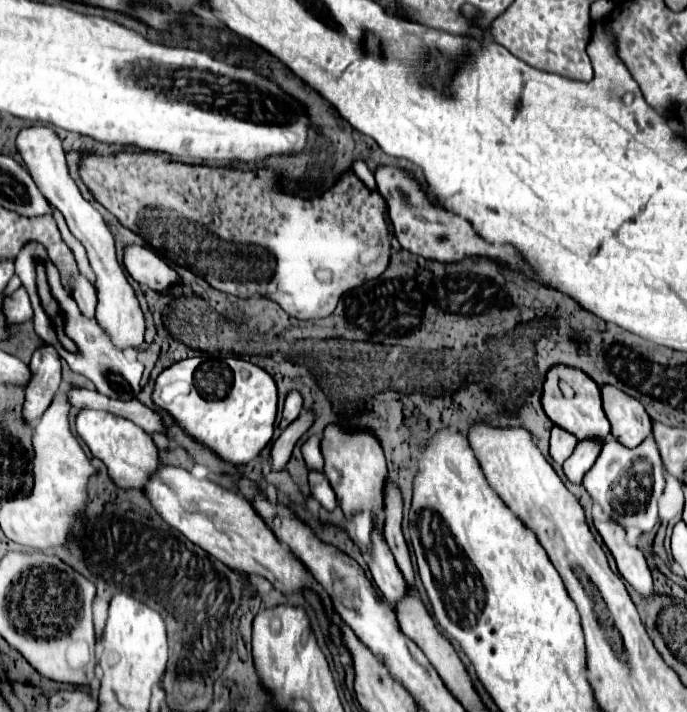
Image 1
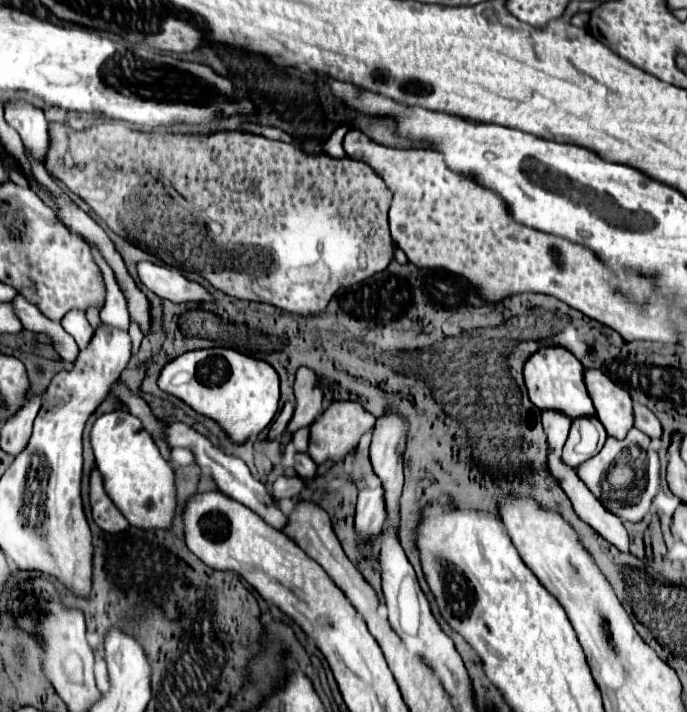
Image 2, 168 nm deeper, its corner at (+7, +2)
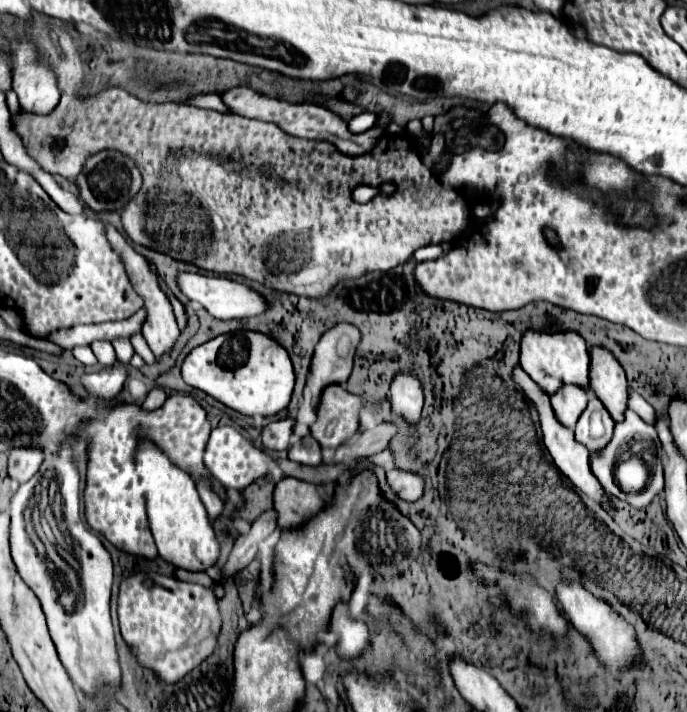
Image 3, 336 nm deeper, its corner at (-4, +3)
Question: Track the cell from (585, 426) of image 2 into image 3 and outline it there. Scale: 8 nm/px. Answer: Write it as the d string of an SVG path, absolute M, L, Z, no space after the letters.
M590 394L590 402L576 424L576 438L580 438L580 442L588 446L590 452L594 452L606 446L606 442L612 438L612 430L614 420L610 412L594 394Z

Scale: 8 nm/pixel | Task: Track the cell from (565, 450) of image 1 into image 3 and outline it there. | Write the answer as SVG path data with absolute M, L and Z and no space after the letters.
M564 384L552 394L552 408L564 426L574 428L588 404L588 390L576 384Z

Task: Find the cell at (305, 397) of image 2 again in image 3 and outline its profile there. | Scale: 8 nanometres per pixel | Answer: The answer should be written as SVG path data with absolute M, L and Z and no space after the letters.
M340 322L322 334L316 344L308 376L314 406L318 406L324 386L330 382L344 384L348 380L360 338L360 330L348 322Z

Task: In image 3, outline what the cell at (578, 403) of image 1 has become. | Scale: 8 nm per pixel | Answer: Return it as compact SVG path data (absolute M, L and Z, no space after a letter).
M528 330L520 342L520 366L528 376L544 388L546 394L554 394L564 382L572 382L588 388L588 348L580 334L576 332L536 332Z

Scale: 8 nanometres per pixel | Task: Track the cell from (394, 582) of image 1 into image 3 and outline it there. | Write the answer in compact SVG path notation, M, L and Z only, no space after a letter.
M392 468L386 472L388 484L396 490L396 494L404 500L416 502L418 498L424 496L424 478L420 478L416 472Z

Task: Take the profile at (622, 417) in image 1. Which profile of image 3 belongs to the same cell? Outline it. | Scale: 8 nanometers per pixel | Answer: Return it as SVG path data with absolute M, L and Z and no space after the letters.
M594 346L590 350L590 390L604 402L606 410L618 422L626 410L628 382L624 368L614 354L604 346Z

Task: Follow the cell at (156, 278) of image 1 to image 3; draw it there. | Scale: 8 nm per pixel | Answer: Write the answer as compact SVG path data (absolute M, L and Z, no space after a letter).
M184 272L178 278L178 284L182 288L182 292L194 300L200 302L214 318L218 320L232 320L232 318L250 318L250 316L258 316L262 312L266 312L270 306L266 302L266 298L262 294L258 294L254 288L248 288L246 284L240 284L236 280L230 278L222 278L222 276L208 276L208 274L192 274L192 272Z

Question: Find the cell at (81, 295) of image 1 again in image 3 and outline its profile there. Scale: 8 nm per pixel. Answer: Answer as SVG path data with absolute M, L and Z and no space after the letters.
M94 342L90 348L94 350L100 366L106 368L106 366L112 366L116 362L116 354L114 354L114 348L110 342Z

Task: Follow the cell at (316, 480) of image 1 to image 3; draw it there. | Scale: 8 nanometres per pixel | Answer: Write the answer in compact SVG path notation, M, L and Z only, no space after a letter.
M304 436L298 444L292 444L288 448L288 458L300 464L308 464L308 466L316 466L322 462L320 456L320 444L312 438L312 436Z

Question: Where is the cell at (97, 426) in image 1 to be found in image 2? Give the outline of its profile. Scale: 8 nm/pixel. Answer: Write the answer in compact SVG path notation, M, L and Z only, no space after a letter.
M129 411L105 413L95 419L89 441L103 475L105 493L125 519L137 527L169 527L175 513L173 469L159 453L159 447L145 431L143 423Z

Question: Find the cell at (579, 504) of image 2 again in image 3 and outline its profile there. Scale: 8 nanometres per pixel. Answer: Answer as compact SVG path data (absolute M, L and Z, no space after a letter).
M514 366L514 370L512 370L512 380L514 380L514 384L524 392L524 396L534 404L534 408L536 408L536 412L538 412L538 418L540 418L542 442L544 442L546 450L550 452L554 464L560 468L560 472L562 472L564 476L568 476L568 478L574 482L576 488L580 488L584 494L588 494L588 496L590 496L592 500L596 500L598 504L604 504L604 502L608 500L608 496L606 496L604 488L598 486L598 480L594 478L594 474L592 474L592 470L590 470L590 464L588 464L590 452L588 452L586 446L582 446L582 444L574 438L574 430L570 430L570 428L566 428L564 424L558 422L558 418L556 418L556 414L554 414L554 410L552 410L552 406L550 406L550 396L544 394L544 390L542 390L540 386L536 386L536 382L534 382L520 366Z

